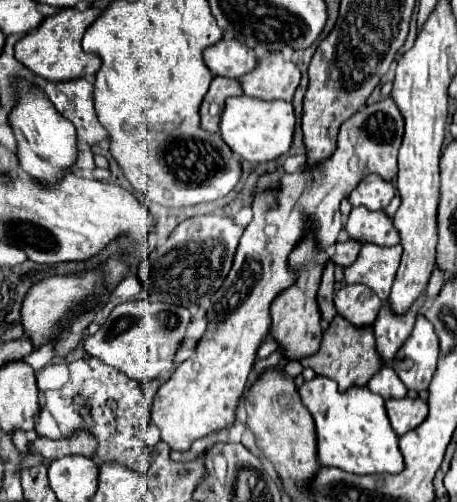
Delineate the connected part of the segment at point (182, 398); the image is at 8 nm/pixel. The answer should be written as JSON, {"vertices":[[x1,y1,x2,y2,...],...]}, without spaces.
{"vertices":[[384,98,372,106,364,106,358,110,352,118,348,118,338,132,338,146,332,152,330,158,318,162,318,166,308,166,304,164,298,172,284,172,284,178,280,180,276,190,266,190,260,192,254,198,252,210,254,218,246,226,230,274,226,276,222,288,212,296,212,306,208,310,208,330,198,342,196,356,182,362,170,380,160,386,154,404,152,404,152,422,158,426,162,440,172,448,172,450,188,450,190,444,214,430,224,430,234,422,236,408,240,404,248,374,254,366,256,360,256,350,260,342,268,336,270,328,270,304,272,300,286,288,290,288,296,282,294,270,288,266,288,254,294,250,296,244,306,234,314,234,316,248,318,250,328,250,330,246,336,244,340,228,342,228,342,218,340,218,340,202,348,196,348,192,368,174,376,172,384,180,392,180,398,172,396,156,398,148,402,142,402,114,398,112,398,106,394,104,392,98]]}

